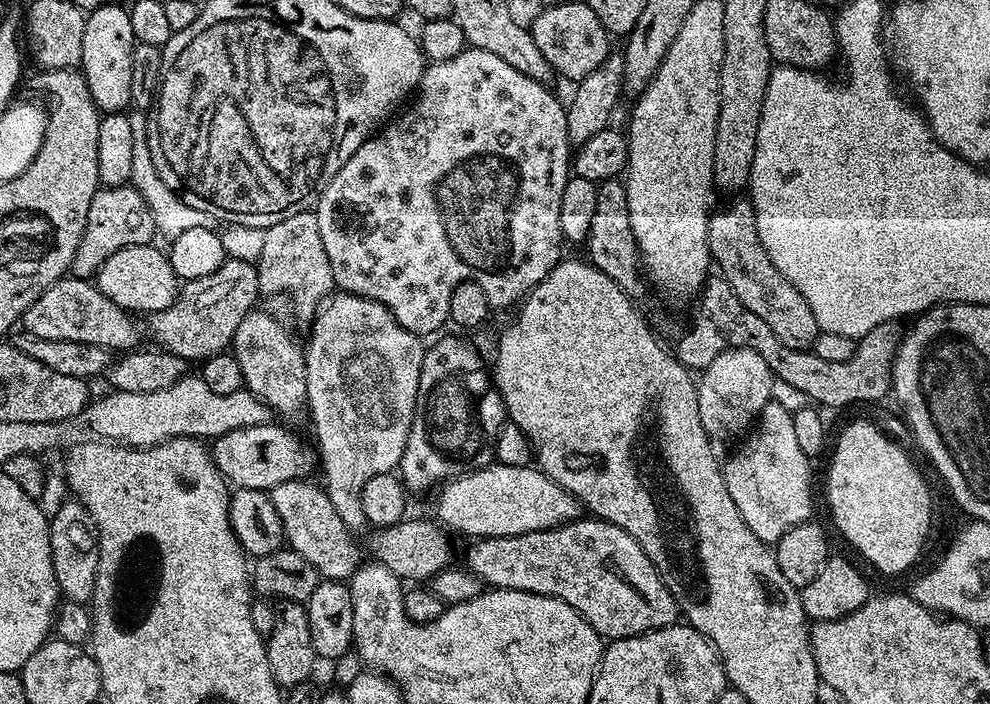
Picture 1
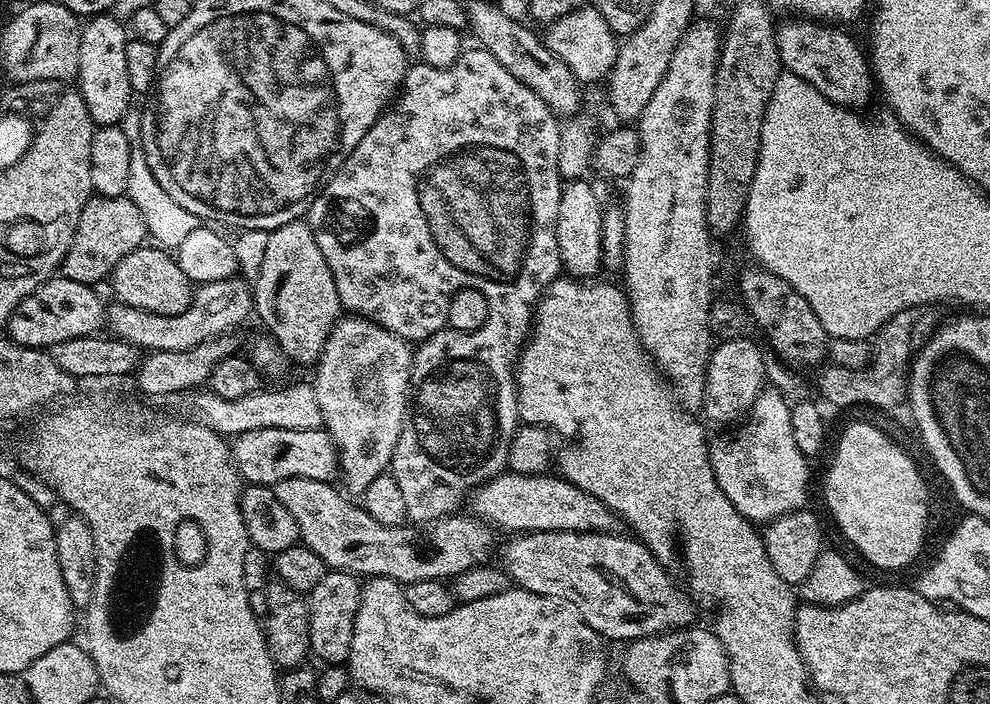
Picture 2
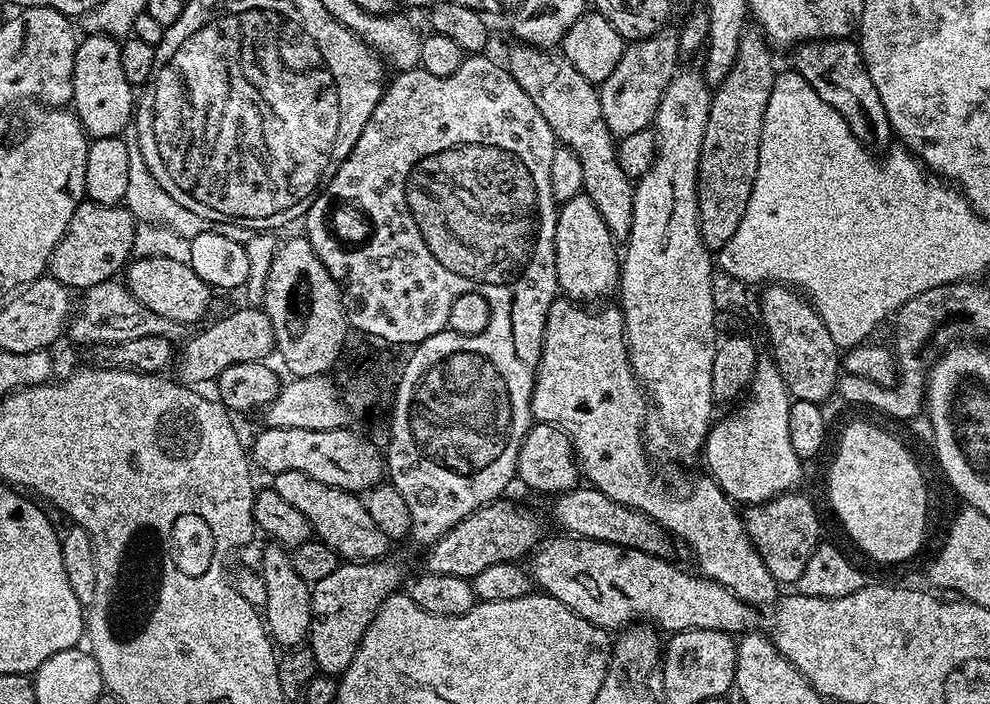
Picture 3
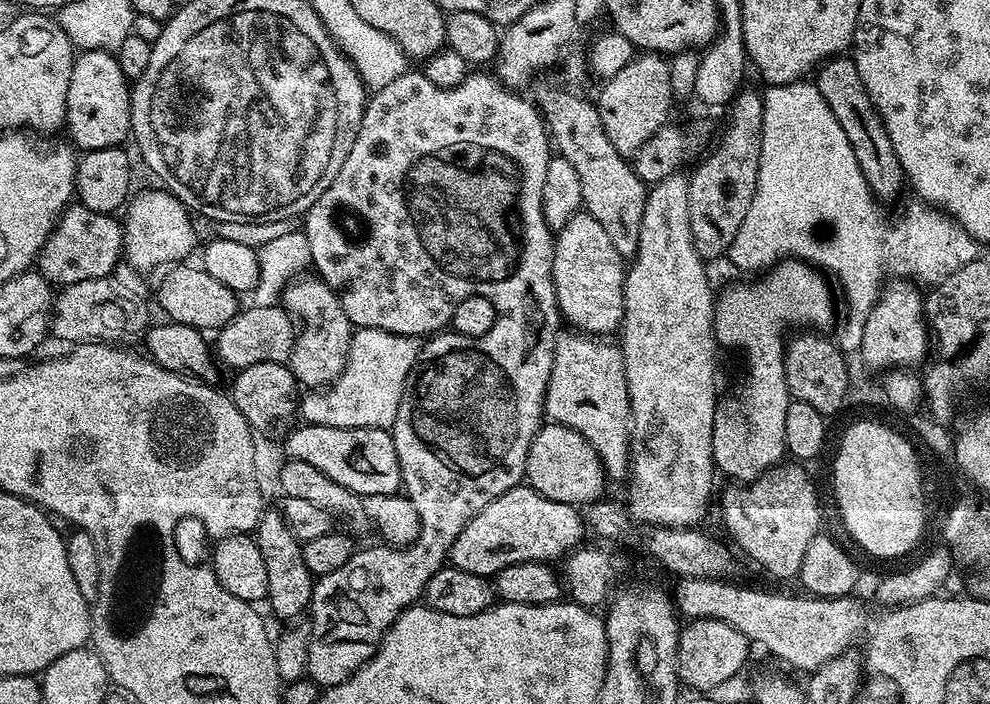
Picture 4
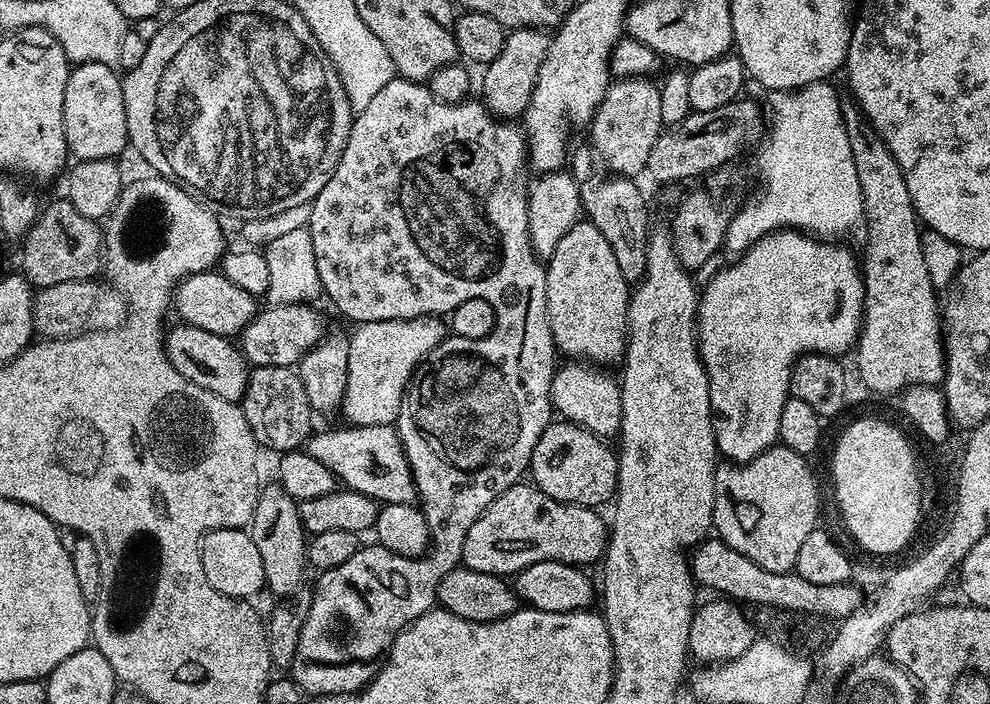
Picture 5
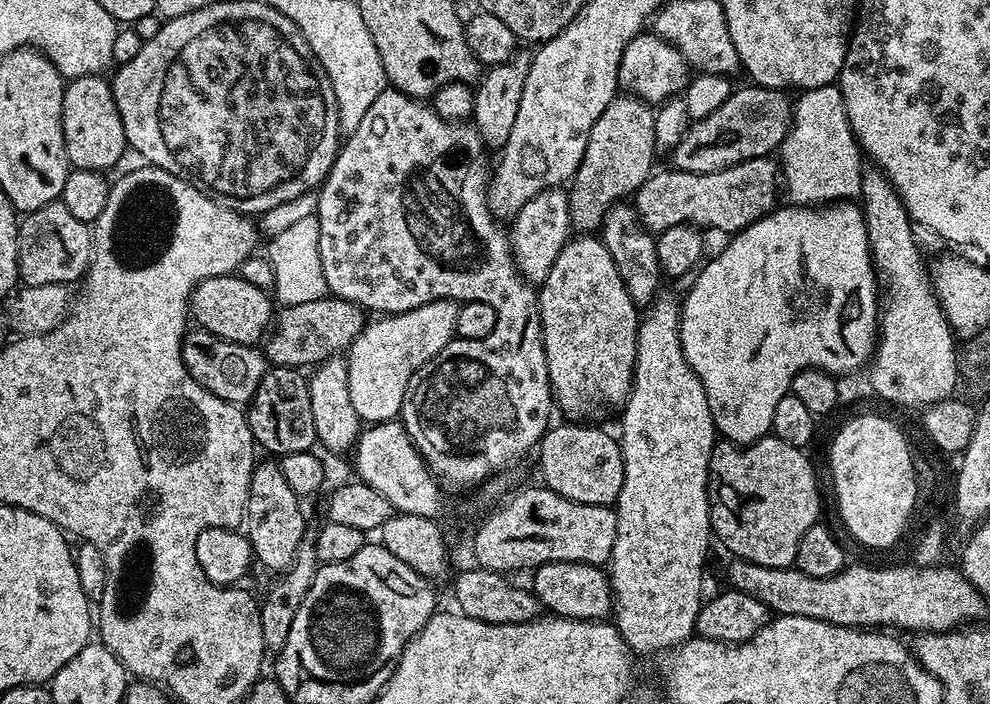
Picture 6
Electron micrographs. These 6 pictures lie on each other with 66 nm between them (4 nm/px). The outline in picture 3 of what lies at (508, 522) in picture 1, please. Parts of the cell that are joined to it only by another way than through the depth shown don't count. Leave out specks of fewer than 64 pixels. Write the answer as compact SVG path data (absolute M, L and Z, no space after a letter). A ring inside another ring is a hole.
M577 486L568 492L559 493L556 500L556 520L565 533L581 536L587 540L610 542L618 546L626 546L634 550L642 550L651 556L671 557L673 537L657 520L646 514L626 506L622 502L614 502L614 498L606 498L604 492L591 486Z

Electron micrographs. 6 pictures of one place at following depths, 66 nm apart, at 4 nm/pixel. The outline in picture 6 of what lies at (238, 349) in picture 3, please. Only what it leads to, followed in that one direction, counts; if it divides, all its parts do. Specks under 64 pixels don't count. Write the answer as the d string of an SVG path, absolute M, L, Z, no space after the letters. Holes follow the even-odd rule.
M331 294L314 302L302 302L302 306L281 307L270 331L267 333L266 339L263 341L262 351L267 356L269 365L277 368L299 368L304 370L307 369L307 364L319 366L332 356L347 353L366 325L366 318L364 317L366 317L366 312L363 308L345 300L338 300Z

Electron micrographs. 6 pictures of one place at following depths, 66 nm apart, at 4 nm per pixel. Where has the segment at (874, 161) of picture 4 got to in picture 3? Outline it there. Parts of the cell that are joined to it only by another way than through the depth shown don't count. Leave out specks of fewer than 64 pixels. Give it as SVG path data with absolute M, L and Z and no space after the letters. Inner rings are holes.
M852 38L807 40L804 44L795 45L795 52L794 70L799 76L806 78L806 82L810 82L810 86L814 86L814 94L818 94L818 98L822 98L822 102L834 106L834 110L838 110L838 114L842 114L846 126L850 126L854 138L858 138L858 142L863 148L873 154L883 153L893 143L894 133L890 126L890 118L886 118L886 106L882 106L882 98L878 98L878 90L874 87L874 82L870 79L870 74L864 65L859 43Z

